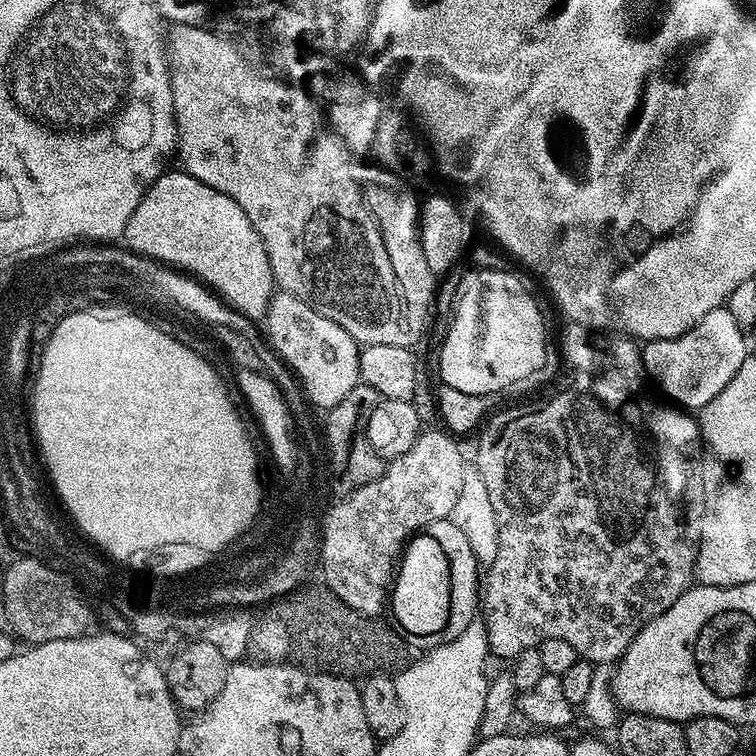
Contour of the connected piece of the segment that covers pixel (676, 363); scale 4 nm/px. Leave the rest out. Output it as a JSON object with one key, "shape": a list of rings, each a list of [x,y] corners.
{"shape":[[[728,307],[715,308],[678,338],[647,341],[642,348],[642,367],[651,379],[656,379],[673,405],[699,410],[718,398],[726,382],[738,374],[738,366],[748,359],[750,349],[744,338],[746,332],[739,328]]]}

